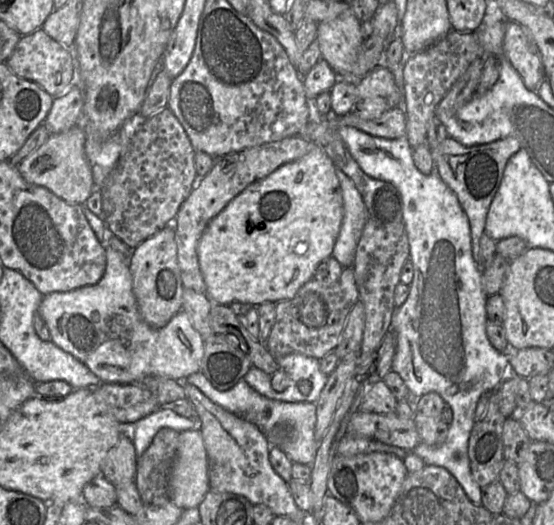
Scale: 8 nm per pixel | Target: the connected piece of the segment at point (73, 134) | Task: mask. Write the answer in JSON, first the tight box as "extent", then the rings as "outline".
{"extent":[17,124,95,205],"outline":[[[79,124],[71,127],[65,132],[50,134],[47,140],[40,147],[17,164],[17,169],[26,182],[46,188],[54,195],[70,204],[84,205],[95,189],[91,166],[85,154],[85,141],[85,131]]]}

